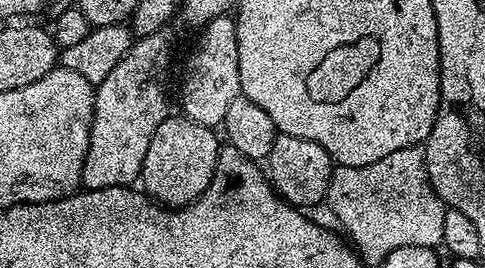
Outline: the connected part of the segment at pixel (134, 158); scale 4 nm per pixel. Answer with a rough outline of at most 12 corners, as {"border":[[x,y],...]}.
{"border":[[139,37],[95,85],[85,189],[140,180],[172,52]]}

